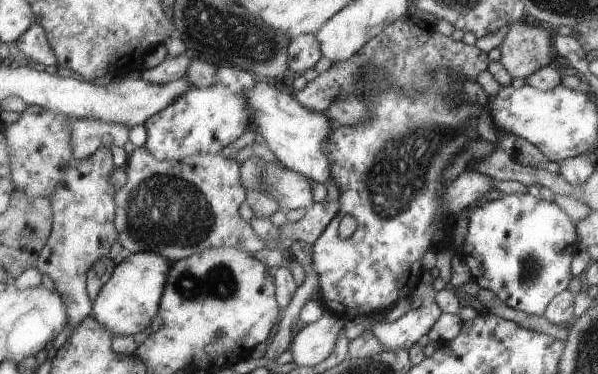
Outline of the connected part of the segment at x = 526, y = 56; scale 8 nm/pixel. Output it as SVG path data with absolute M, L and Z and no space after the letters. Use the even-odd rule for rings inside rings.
M524 19L513 23L501 46L501 64L512 79L531 76L535 70L555 65L552 32L531 26Z

